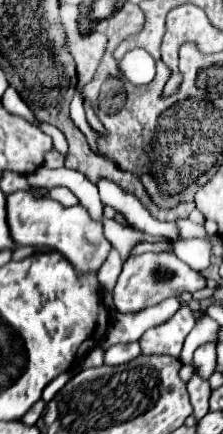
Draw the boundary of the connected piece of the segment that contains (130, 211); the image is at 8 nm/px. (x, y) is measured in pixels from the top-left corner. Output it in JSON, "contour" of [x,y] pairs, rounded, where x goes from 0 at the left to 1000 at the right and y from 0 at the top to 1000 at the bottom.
{"contour":[[[453,408],[435,417],[435,431],[444,431],[453,463],[471,472],[498,472],[516,486],[534,486],[587,523],[605,523],[659,541],[731,541],[767,555],[803,551],[776,514],[722,514],[722,509],[686,505],[668,495],[668,486],[632,472],[632,463],[596,445],[578,445],[543,426],[525,426],[516,417]]]}

